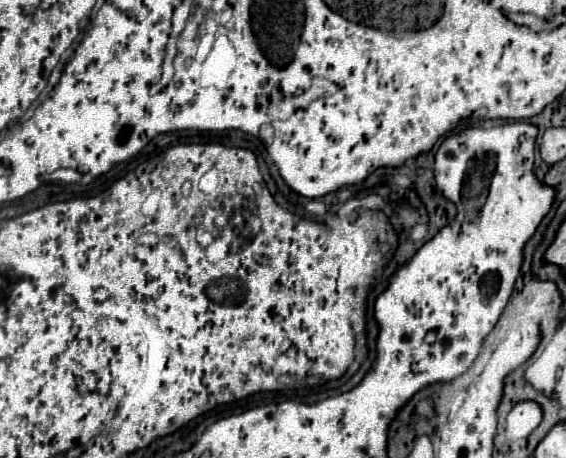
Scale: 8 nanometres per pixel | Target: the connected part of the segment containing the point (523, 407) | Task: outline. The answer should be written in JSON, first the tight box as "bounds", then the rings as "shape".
{"bounds":[506,401,542,439],"shape":[[[522,401],[508,413],[506,435],[512,437],[512,439],[526,437],[538,427],[540,419],[542,419],[540,407],[536,403],[532,403],[532,401]]]}

